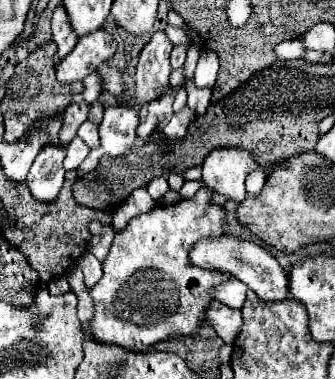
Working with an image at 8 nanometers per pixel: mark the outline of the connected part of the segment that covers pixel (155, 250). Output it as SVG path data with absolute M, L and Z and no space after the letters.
M201 186L197 194L189 200L179 200L171 206L155 206L151 212L135 216L129 220L127 228L115 236L109 256L103 260L103 278L91 288L95 316L91 318L91 334L99 342L119 344L135 352L145 352L163 340L173 340L175 336L191 336L199 332L205 320L205 310L215 302L211 290L229 280L231 276L217 270L205 270L189 260L189 250L207 238L219 238L227 234L227 212L223 206L213 204L215 190Z

